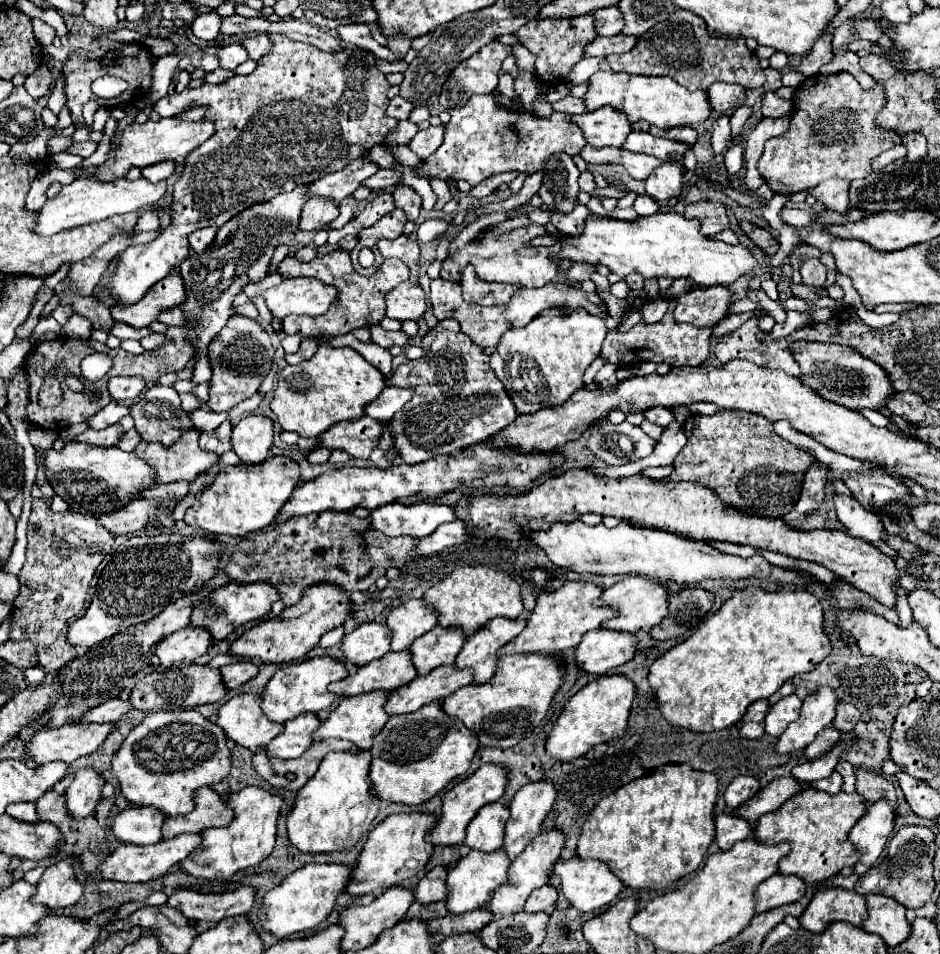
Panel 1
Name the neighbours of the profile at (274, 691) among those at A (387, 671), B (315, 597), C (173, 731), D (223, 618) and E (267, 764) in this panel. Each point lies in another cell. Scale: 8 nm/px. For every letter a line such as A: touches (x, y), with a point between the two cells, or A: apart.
A: touches (333, 682)
B: touches (291, 662)
C: apart
D: apart
E: apart

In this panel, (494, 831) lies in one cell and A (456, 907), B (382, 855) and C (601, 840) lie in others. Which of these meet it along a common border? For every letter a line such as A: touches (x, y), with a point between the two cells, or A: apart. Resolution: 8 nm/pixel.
A: touches (486, 851)
B: apart
C: apart

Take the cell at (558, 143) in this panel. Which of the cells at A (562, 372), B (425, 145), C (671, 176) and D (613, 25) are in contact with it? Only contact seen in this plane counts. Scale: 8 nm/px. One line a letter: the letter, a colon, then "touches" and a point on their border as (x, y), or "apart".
A: apart
B: touches (439, 146)
C: apart
D: apart

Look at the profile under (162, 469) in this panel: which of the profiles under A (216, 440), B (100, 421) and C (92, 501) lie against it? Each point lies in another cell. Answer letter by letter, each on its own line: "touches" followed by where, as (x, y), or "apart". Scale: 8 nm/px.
A: touches (205, 450)
B: apart
C: touches (147, 463)

